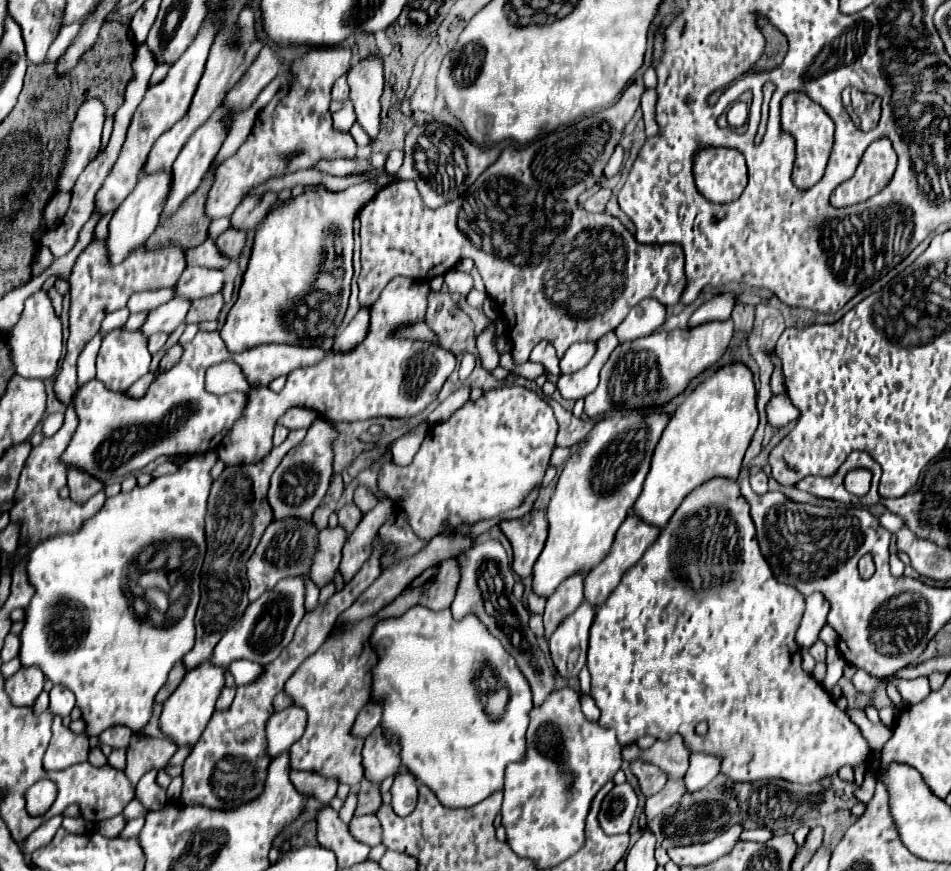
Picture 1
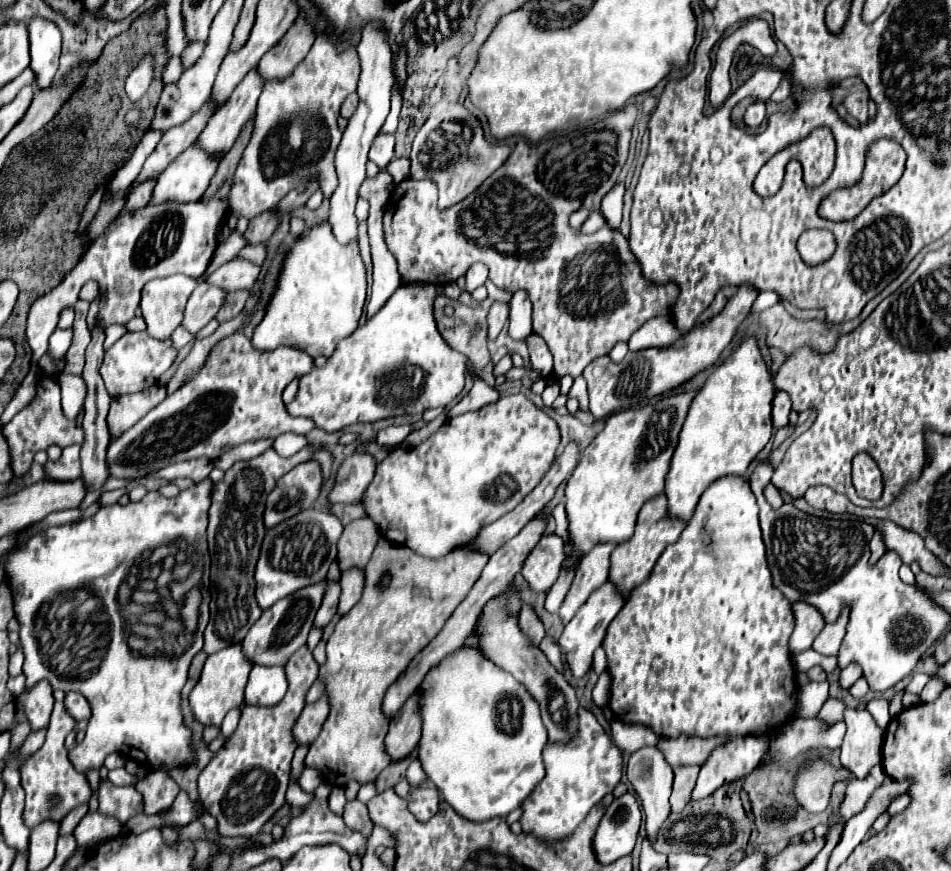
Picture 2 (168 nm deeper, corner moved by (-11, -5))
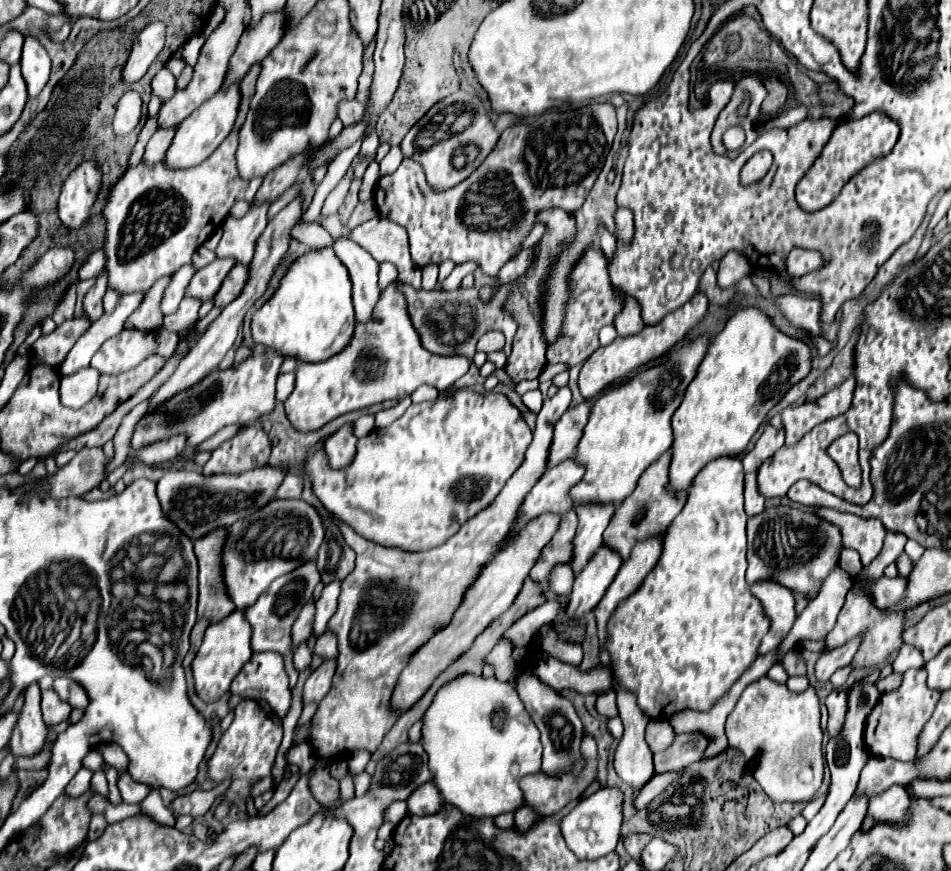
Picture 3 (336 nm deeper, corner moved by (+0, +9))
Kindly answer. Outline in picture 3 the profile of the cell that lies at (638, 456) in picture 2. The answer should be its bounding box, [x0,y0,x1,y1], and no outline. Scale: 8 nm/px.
[572,337,708,503]

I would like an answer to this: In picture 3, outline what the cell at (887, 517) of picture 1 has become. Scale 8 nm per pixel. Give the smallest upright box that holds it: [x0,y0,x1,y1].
[839,548,863,576]

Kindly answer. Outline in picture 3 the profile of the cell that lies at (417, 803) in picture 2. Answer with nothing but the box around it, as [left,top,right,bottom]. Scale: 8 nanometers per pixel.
[408,781,442,815]

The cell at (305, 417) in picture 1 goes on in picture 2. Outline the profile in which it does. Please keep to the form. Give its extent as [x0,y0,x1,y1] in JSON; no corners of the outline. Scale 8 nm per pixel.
[107,333,315,479]

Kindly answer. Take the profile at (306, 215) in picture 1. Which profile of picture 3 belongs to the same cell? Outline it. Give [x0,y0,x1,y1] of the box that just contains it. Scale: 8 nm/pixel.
[252,247,354,361]

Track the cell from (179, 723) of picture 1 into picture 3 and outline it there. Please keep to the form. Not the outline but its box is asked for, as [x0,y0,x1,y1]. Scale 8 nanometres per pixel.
[192,609,252,703]

